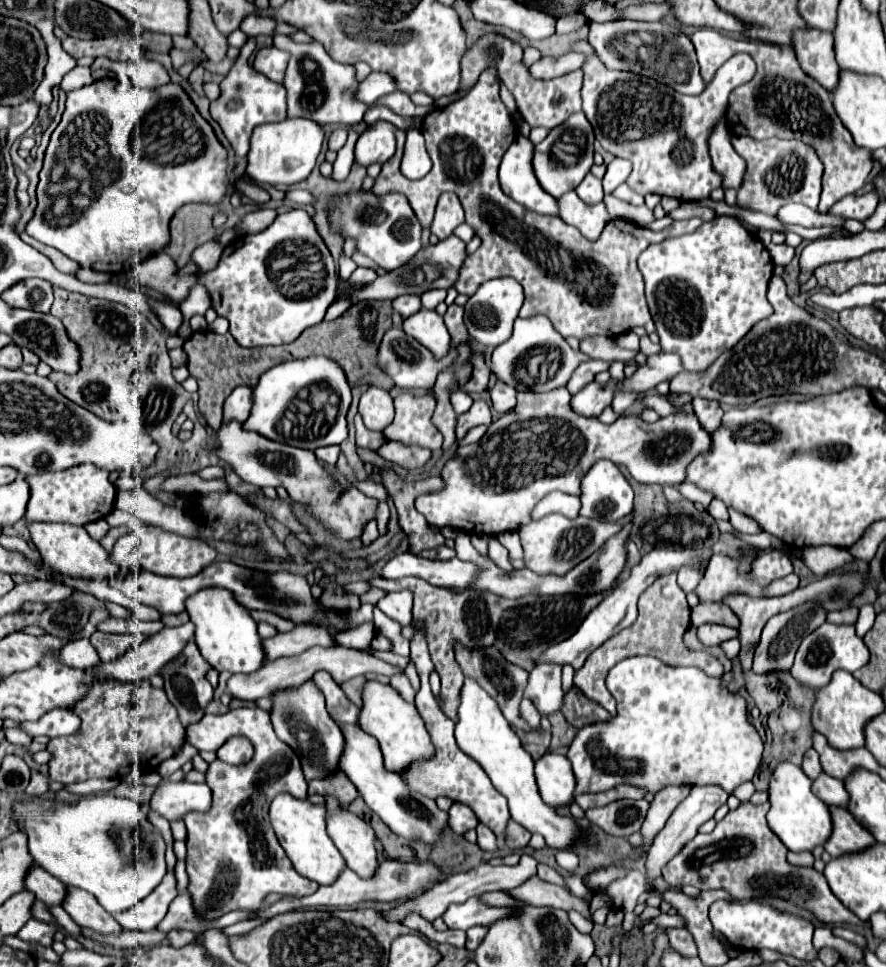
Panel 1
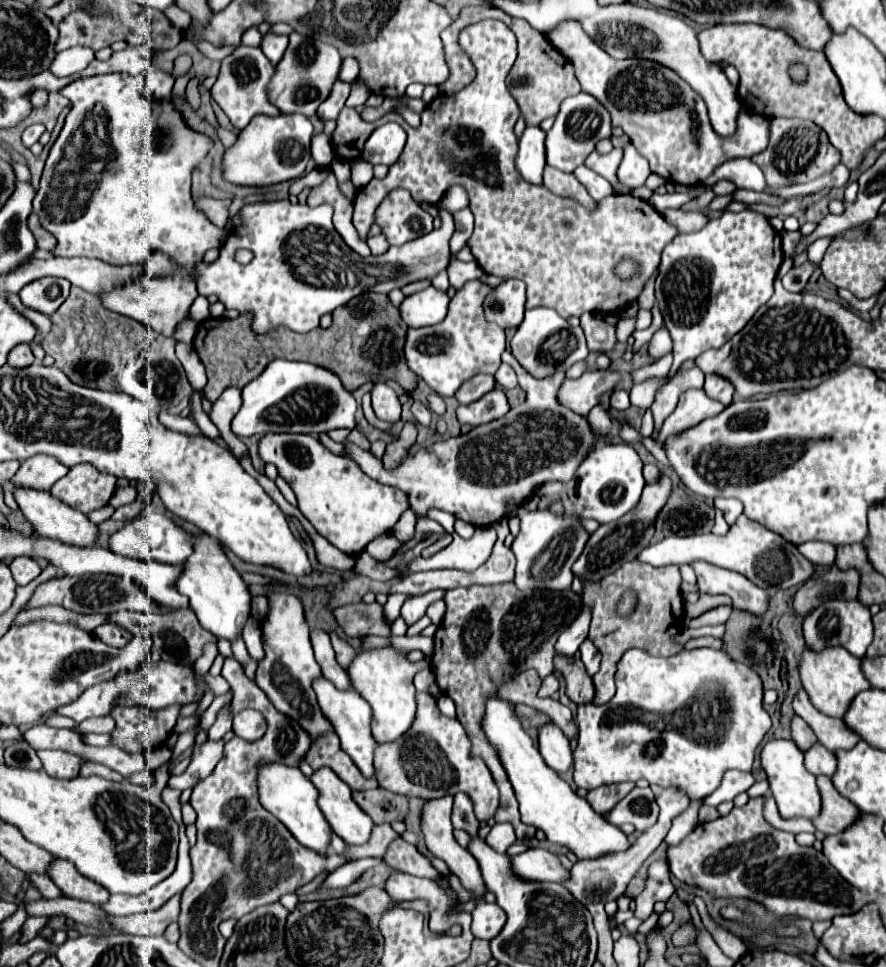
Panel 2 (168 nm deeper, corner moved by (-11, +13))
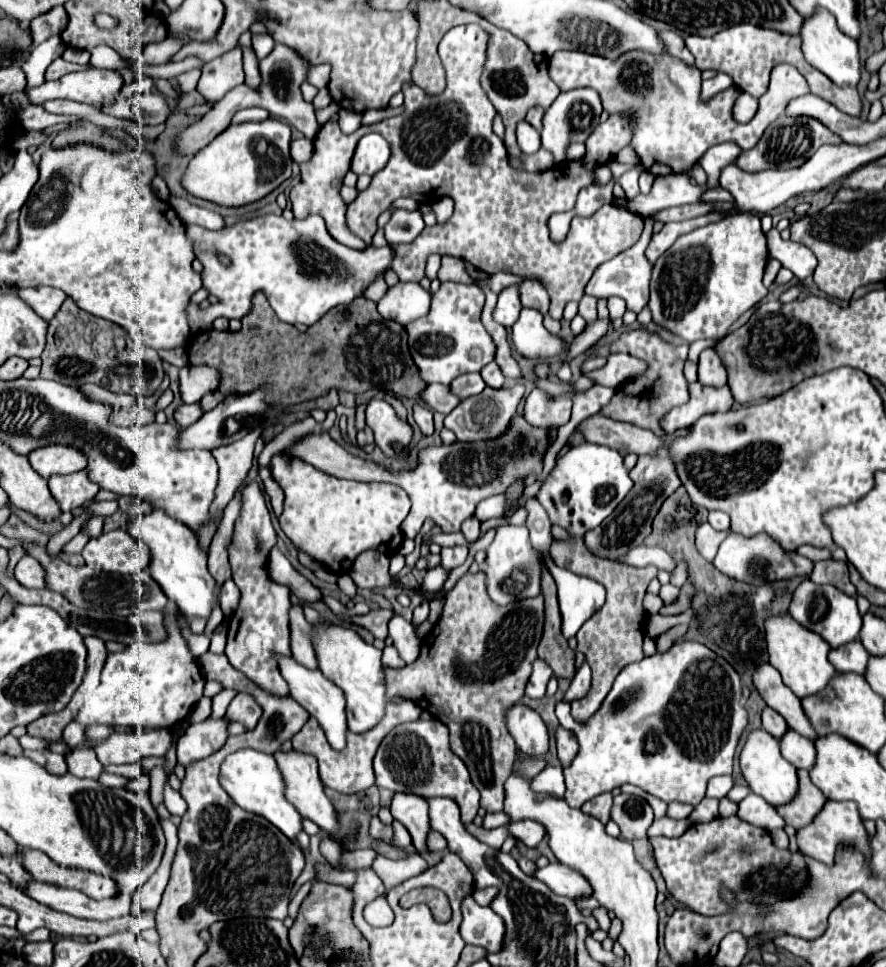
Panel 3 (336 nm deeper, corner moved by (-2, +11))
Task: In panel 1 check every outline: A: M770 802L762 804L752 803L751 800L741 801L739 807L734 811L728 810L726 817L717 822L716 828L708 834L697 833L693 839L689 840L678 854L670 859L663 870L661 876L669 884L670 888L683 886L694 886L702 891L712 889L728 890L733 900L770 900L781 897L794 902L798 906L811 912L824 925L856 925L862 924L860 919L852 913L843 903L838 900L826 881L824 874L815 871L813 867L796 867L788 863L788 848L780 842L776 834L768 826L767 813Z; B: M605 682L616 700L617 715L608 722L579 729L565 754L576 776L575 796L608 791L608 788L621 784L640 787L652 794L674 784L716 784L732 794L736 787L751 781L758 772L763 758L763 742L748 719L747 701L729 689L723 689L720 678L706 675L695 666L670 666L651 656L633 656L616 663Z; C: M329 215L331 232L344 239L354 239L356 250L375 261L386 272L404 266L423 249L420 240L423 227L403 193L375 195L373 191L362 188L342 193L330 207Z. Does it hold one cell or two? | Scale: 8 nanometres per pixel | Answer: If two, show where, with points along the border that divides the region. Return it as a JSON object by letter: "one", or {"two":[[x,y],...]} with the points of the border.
{"A":"one","B":"one","C":"one"}

